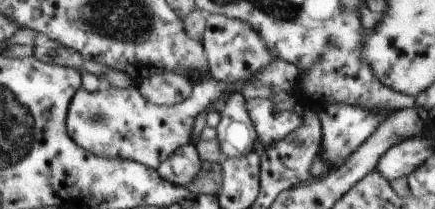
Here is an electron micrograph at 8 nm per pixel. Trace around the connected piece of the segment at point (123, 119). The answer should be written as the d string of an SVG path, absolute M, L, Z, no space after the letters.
M212 76L204 78L201 82L194 81L190 95L175 104L158 105L145 100L137 85L127 87L112 87L110 85L102 90L91 92L82 87L74 96L67 117L69 134L77 140L78 144L86 148L86 151L94 152L94 155L106 157L106 159L132 160L147 168L156 169L164 159L174 153L178 147L191 141L190 130L194 117L219 100L224 100L229 94L239 91L240 82L227 84L216 81Z

